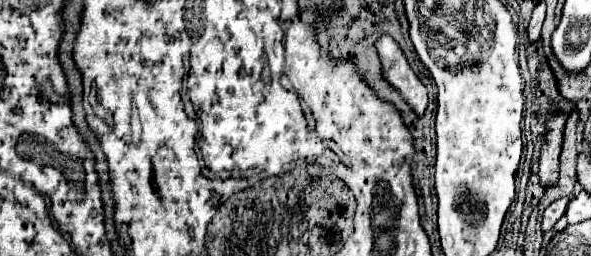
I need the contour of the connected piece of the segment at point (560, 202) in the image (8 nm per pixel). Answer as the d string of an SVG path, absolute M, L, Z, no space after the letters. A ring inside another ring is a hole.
M561 197L557 201L553 201L545 211L543 211L543 231L549 231L557 221L559 217L565 213L567 209L567 203L569 203L569 197Z

